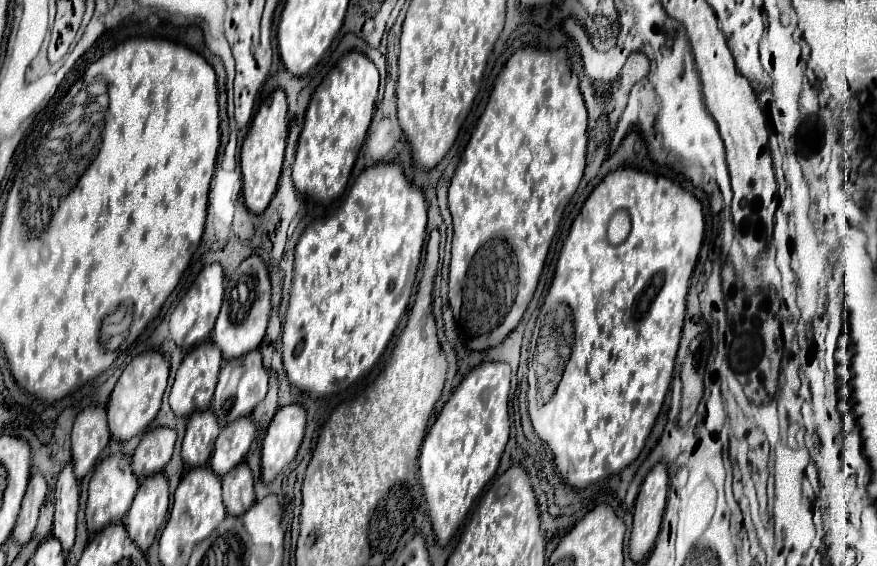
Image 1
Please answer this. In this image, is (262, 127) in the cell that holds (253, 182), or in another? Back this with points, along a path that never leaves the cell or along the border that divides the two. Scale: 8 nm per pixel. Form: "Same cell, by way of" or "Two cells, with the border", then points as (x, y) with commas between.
Same cell, by way of (249, 168)

